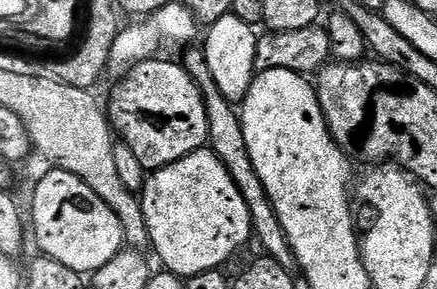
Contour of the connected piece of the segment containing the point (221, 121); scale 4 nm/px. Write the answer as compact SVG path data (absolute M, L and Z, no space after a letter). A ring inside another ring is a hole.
M190 46L185 49L186 60L184 67L188 74L196 82L196 86L202 91L204 106L208 114L208 134L210 139L208 147L211 152L215 152L224 162L224 166L230 174L232 180L236 182L236 188L244 197L244 203L248 206L250 221L254 227L252 236L263 248L265 255L274 260L280 266L293 269L296 261L292 254L292 246L288 242L288 236L284 234L284 226L280 226L280 218L272 206L272 198L268 198L268 190L264 190L264 182L260 182L260 174L256 174L256 166L252 166L252 154L248 154L248 142L244 142L244 130L242 129L242 117L239 109L235 107L231 100L224 98L212 78L212 70L208 70L208 58L205 51L198 46Z

